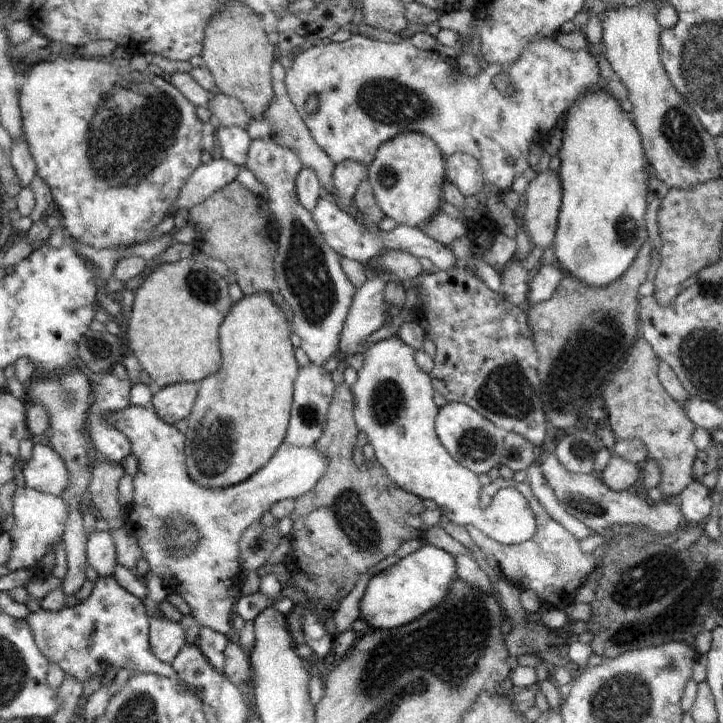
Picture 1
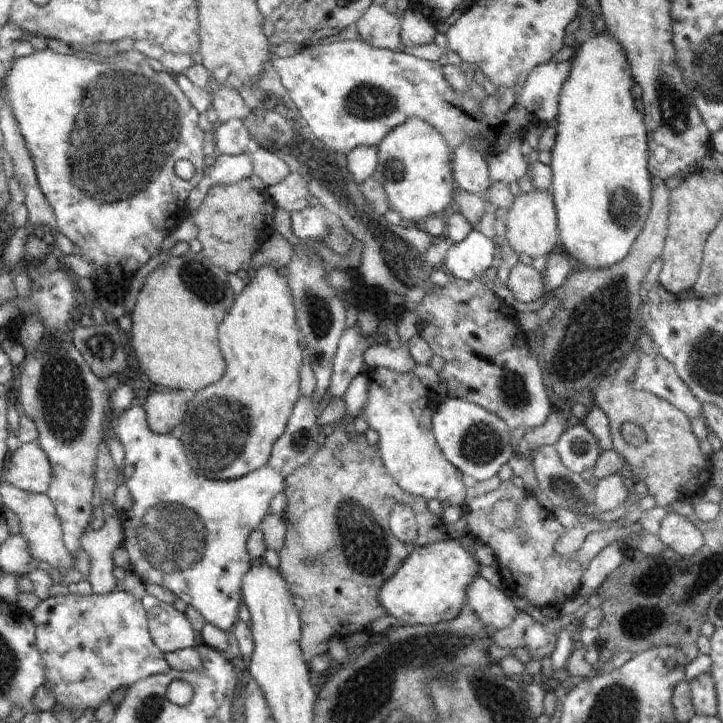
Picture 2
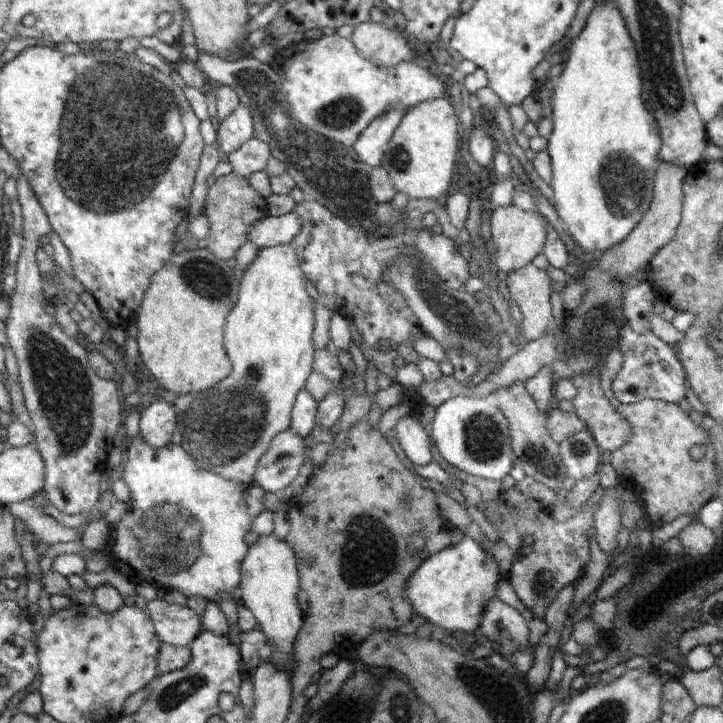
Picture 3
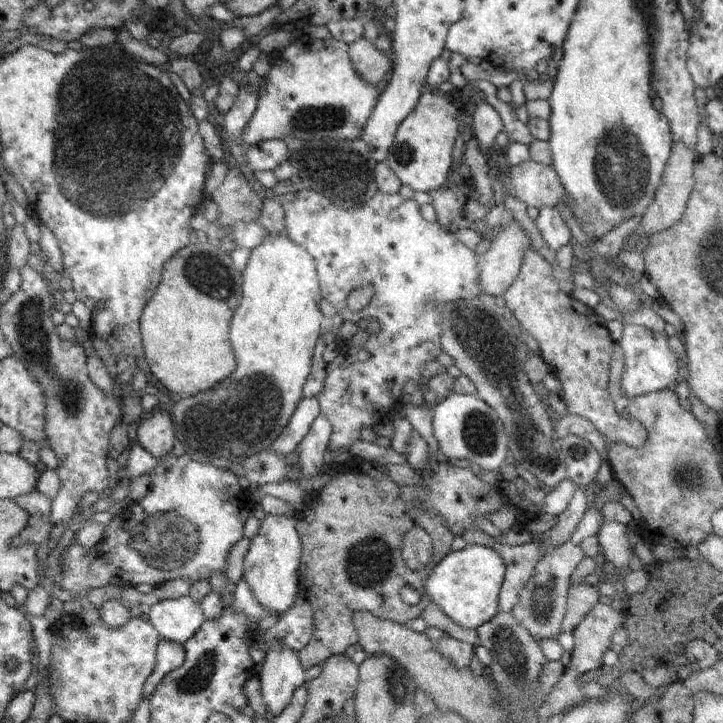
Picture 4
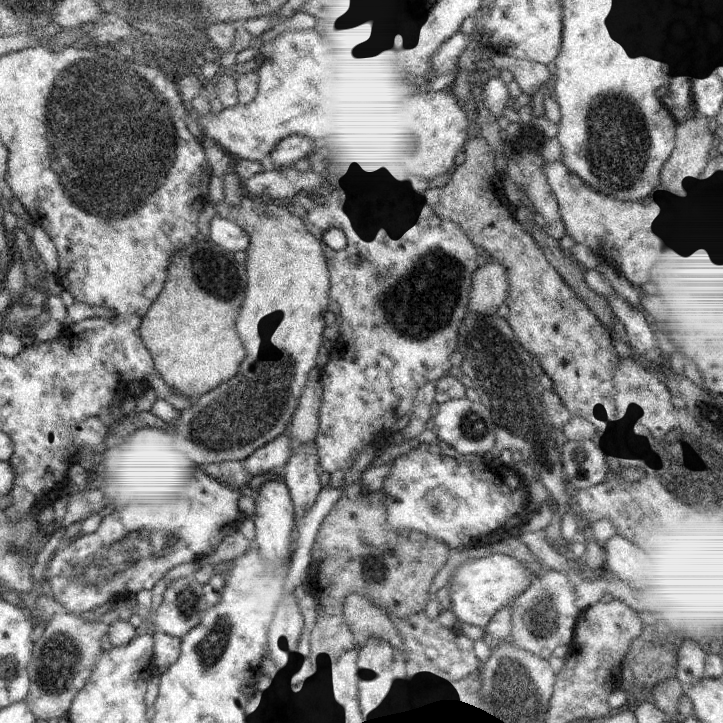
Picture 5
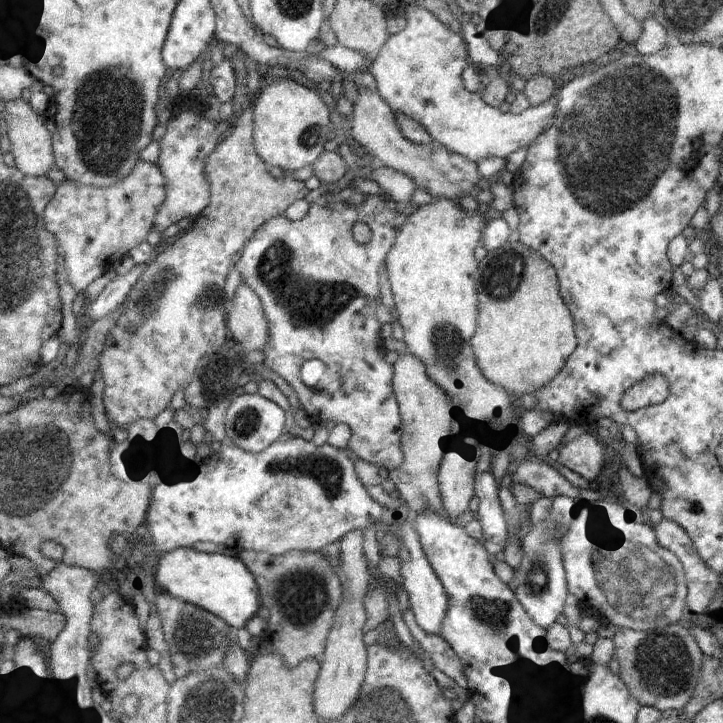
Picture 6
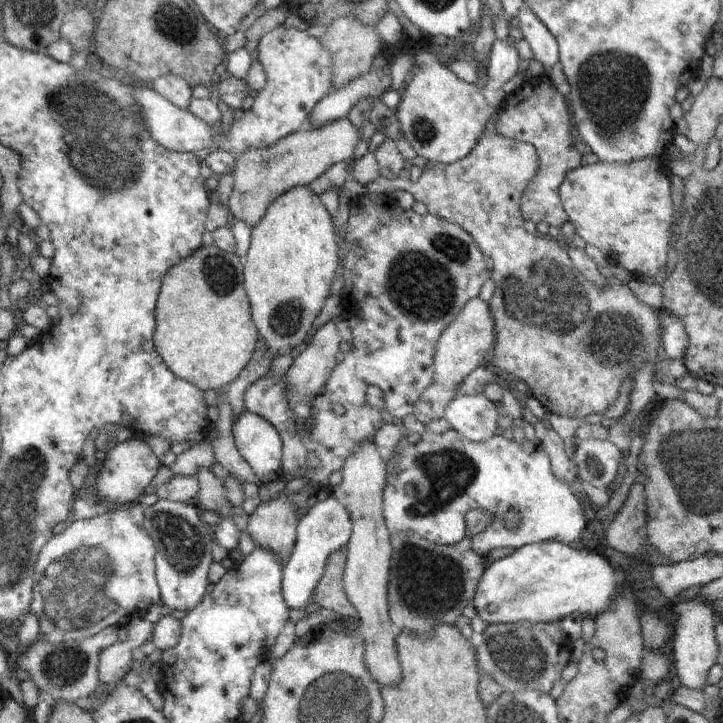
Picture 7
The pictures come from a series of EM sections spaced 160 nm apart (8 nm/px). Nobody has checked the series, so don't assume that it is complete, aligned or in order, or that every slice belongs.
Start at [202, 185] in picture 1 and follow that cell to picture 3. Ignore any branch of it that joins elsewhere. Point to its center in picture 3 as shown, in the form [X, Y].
[251, 158]

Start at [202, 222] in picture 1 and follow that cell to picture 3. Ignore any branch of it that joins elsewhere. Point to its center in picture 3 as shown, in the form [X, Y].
[232, 206]

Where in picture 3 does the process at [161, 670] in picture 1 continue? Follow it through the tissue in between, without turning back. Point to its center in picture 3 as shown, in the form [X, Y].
[91, 661]

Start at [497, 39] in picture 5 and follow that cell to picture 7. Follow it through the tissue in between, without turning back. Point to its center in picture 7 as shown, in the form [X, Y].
[544, 45]

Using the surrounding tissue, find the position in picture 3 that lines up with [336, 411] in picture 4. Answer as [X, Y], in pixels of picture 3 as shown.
[336, 411]

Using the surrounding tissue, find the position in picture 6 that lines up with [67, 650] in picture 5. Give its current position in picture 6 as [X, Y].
[655, 650]

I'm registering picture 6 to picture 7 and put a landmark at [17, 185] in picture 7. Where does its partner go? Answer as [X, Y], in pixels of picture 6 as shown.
[705, 185]

